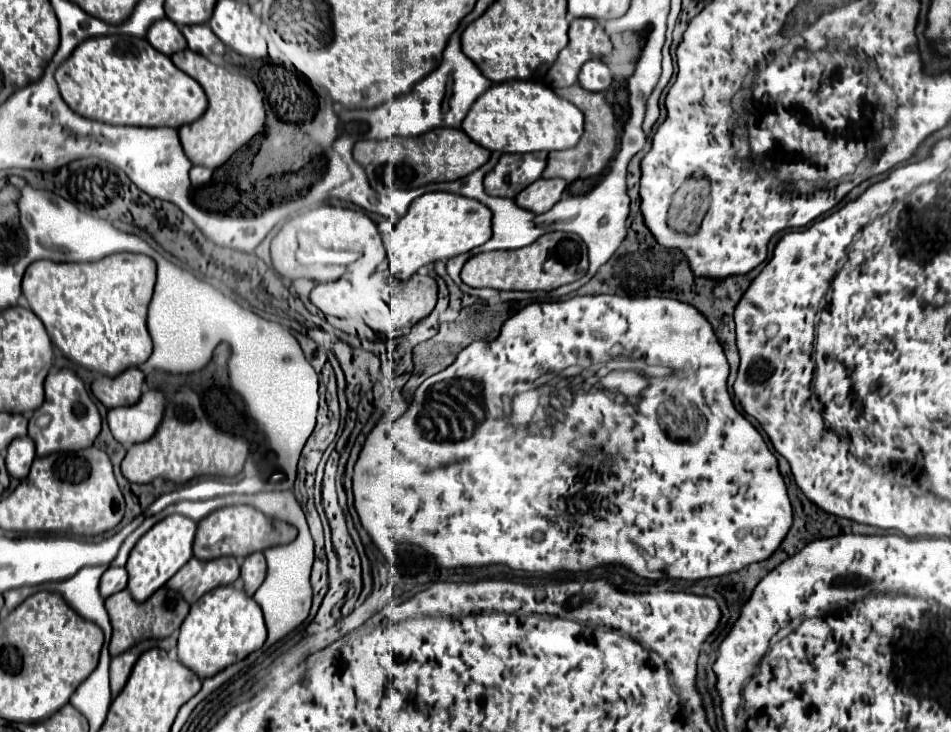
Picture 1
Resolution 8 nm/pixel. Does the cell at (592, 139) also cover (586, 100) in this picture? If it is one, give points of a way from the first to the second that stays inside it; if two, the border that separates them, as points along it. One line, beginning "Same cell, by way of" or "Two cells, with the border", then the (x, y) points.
Same cell, by way of (597, 120)

